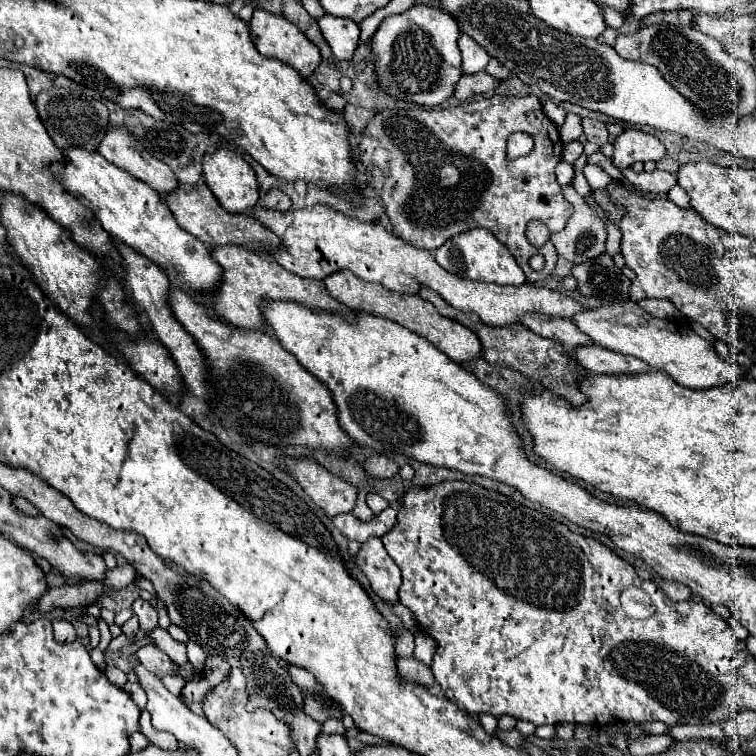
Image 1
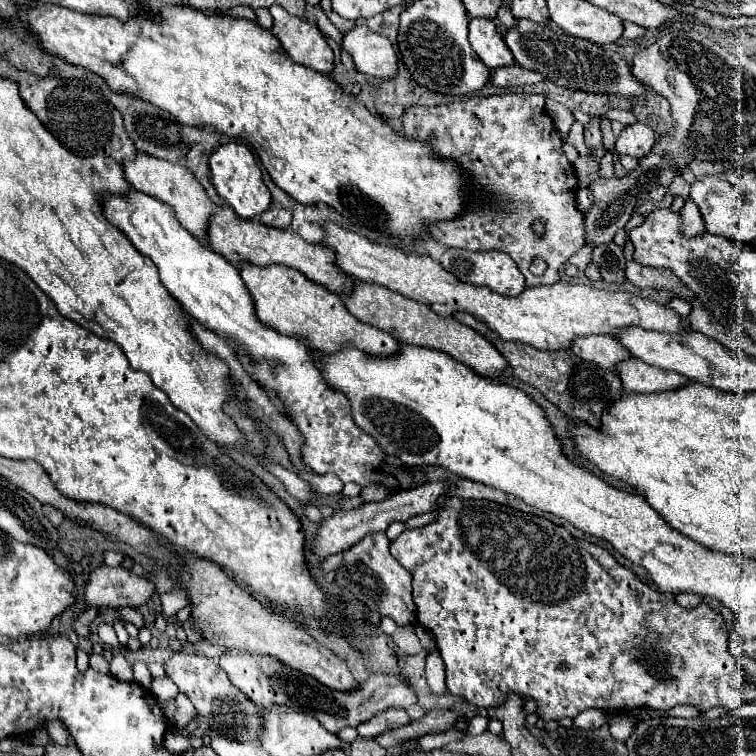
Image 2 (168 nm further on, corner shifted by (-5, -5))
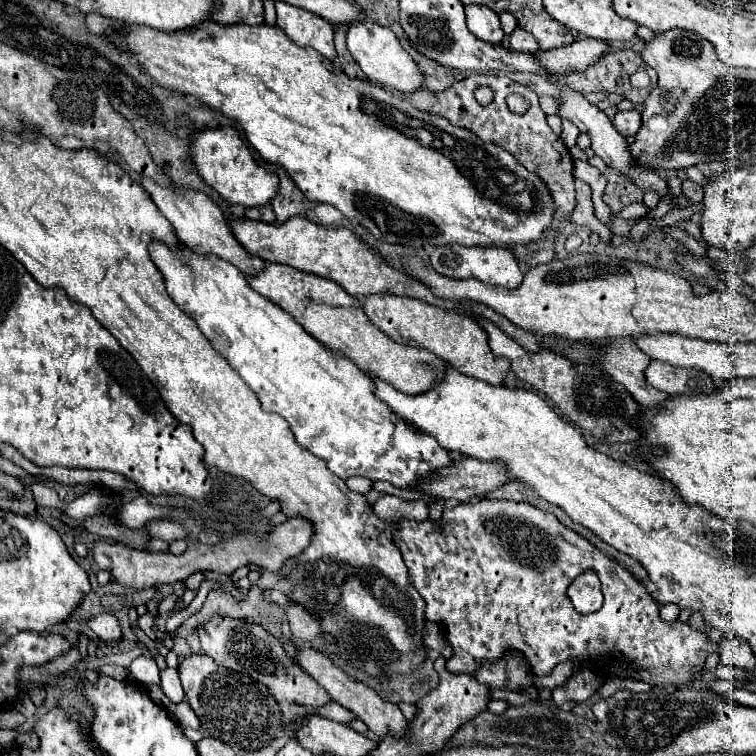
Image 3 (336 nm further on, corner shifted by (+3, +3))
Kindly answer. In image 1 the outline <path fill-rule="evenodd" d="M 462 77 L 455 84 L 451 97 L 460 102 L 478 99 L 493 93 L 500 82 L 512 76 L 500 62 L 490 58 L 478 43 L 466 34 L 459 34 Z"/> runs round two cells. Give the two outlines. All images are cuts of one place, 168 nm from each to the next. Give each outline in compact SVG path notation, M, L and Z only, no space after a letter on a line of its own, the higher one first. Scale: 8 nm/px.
M459 34L458 47L461 53L462 76L484 72L499 83L512 76L500 62L490 58L490 55L486 54L486 51L468 35Z
M484 72L474 75L463 75L455 84L451 97L460 102L471 101L478 99L489 93L493 93L498 87L499 81L491 78Z

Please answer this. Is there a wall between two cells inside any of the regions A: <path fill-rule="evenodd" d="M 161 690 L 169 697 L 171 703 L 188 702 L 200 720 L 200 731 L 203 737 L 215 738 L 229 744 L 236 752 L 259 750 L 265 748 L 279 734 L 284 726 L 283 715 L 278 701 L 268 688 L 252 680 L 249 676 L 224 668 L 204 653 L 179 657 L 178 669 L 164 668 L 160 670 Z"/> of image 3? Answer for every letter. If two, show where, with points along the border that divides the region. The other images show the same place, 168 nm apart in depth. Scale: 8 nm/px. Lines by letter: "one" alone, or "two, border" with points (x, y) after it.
A: two, border (178, 669), (179, 681), (186, 700)

